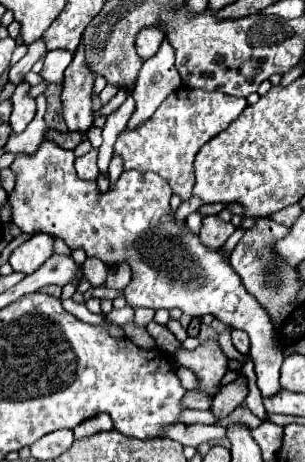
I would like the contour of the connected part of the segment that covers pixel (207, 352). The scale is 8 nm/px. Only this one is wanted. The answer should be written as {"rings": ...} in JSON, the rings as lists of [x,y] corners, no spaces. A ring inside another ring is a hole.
{"rings":[[[206,340],[192,352],[186,348],[178,348],[172,356],[180,366],[190,368],[200,378],[200,390],[210,394],[218,392],[218,384],[228,372],[228,358],[216,340]]]}

